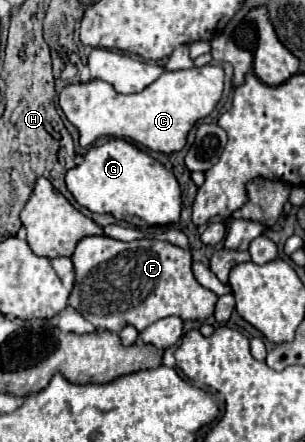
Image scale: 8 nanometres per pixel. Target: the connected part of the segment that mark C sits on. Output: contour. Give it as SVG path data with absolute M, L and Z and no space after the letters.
M217 65L193 67L185 71L165 71L157 81L139 93L121 95L109 83L91 79L87 83L71 83L59 93L59 107L77 127L81 147L93 145L101 137L129 139L141 147L161 153L181 151L189 129L207 117L223 91L223 69Z

